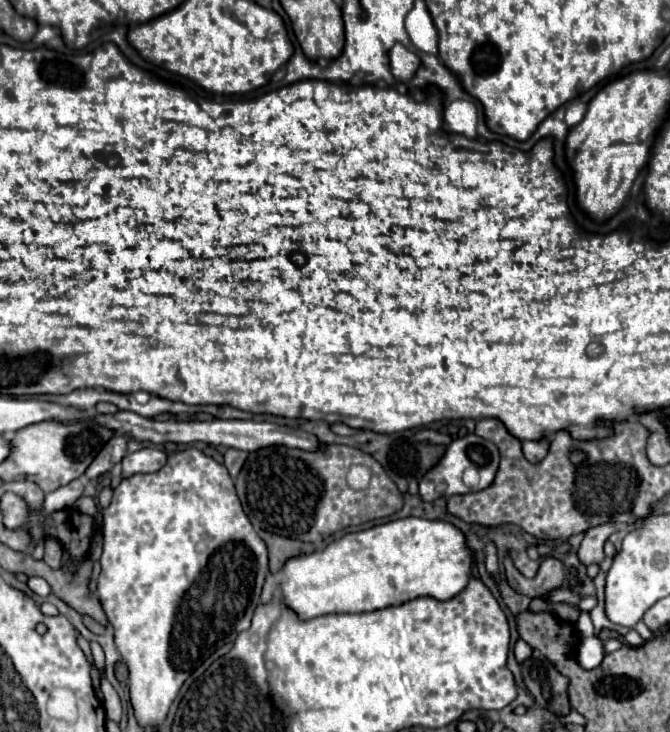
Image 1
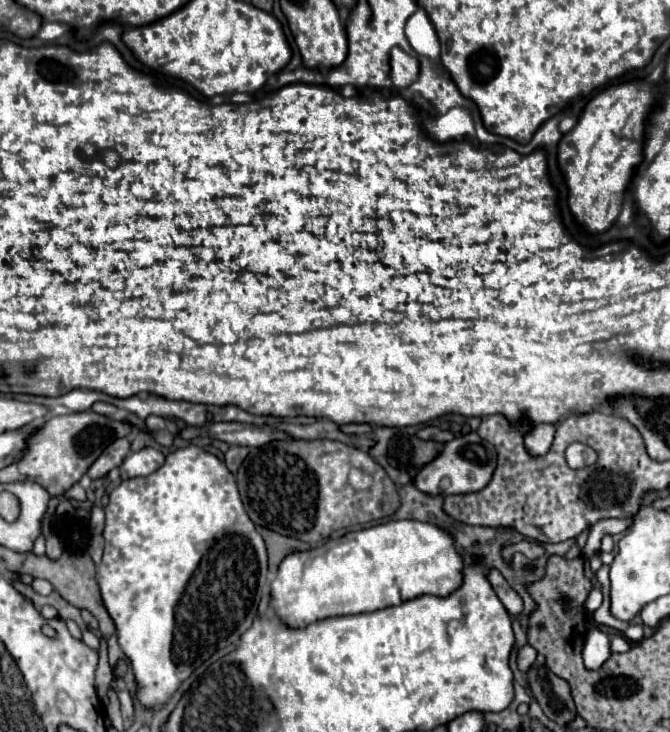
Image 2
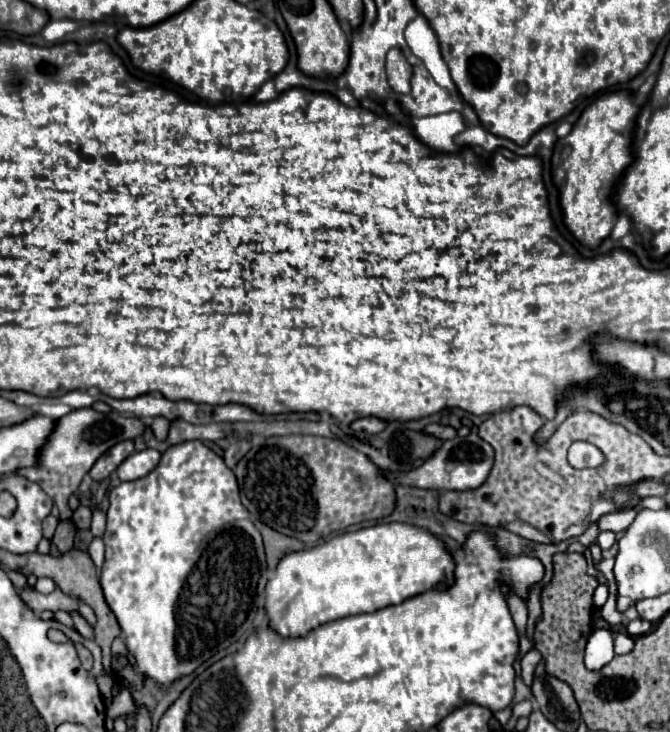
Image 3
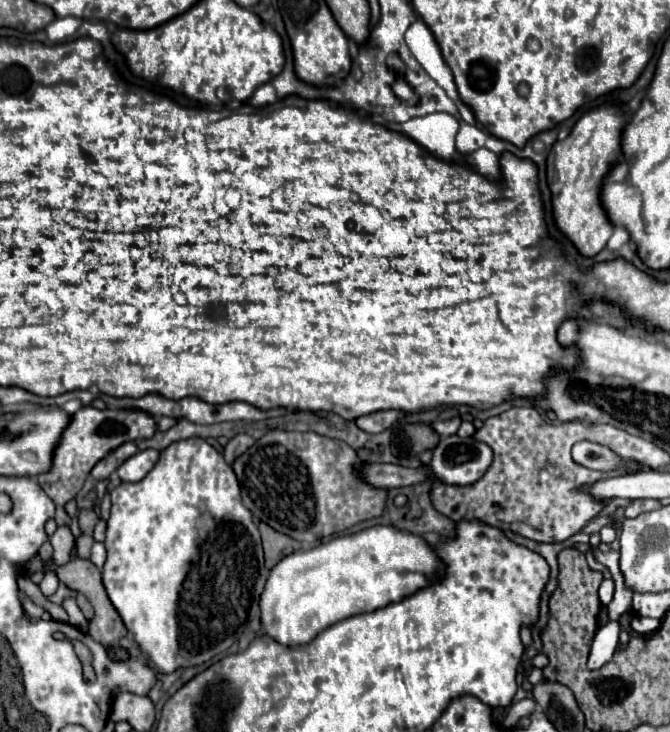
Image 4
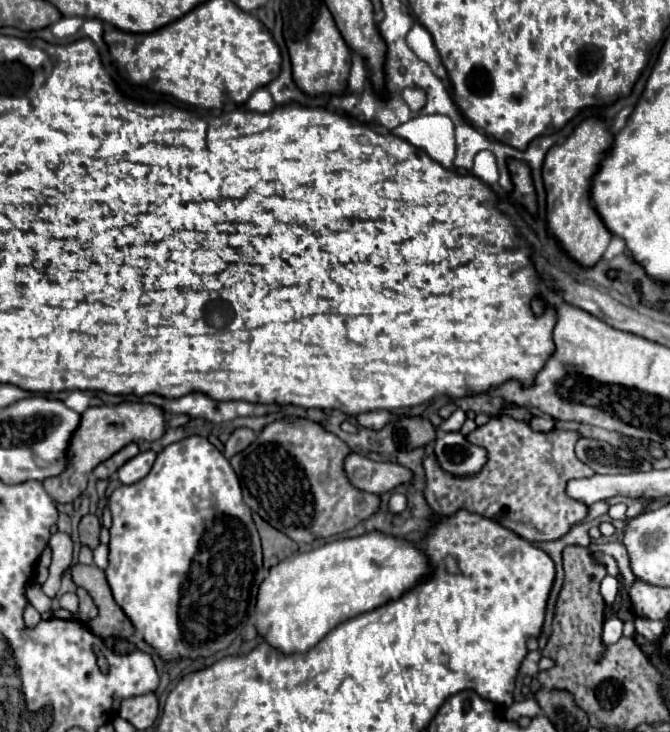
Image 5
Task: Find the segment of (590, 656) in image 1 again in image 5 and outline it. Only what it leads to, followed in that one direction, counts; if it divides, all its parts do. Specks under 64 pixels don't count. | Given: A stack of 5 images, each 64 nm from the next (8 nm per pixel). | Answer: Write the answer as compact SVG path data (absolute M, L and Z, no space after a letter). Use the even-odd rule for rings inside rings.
M616 616L608 618L606 624L604 624L604 632L602 632L604 644L614 644L614 642L618 642L618 640L622 638L622 626L624 626L624 622L622 622L620 618L616 618Z

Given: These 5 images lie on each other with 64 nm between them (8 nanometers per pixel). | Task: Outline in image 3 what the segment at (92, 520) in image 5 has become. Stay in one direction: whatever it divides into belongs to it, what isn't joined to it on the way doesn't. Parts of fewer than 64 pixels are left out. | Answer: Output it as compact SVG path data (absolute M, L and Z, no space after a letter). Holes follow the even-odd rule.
M80 506L74 516L72 516L74 524L78 530L90 530L90 522L92 522L92 510L88 506Z

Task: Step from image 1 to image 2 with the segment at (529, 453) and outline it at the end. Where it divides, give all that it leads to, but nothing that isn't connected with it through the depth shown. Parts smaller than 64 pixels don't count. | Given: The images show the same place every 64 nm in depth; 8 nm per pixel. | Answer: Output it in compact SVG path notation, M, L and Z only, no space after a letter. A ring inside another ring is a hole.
M538 424L538 426L534 426L534 428L530 430L530 434L524 438L526 450L528 450L532 456L542 456L542 454L546 454L548 448L550 448L550 444L552 444L556 426L558 426L558 424Z

